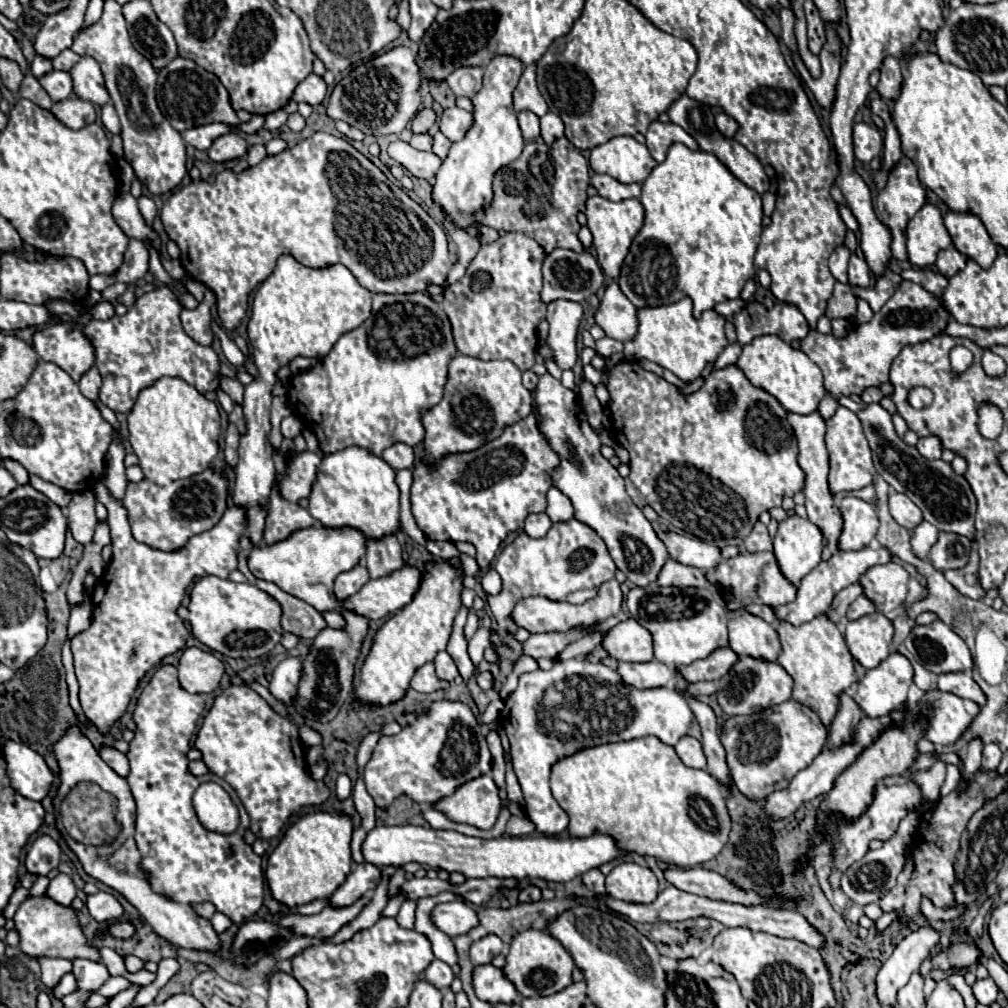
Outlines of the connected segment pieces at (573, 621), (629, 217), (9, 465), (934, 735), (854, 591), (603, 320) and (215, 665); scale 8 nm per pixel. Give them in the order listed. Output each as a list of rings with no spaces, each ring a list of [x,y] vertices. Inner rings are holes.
[[[616,579],[606,581],[600,589],[598,595],[582,605],[570,605],[570,603],[558,603],[546,597],[526,597],[522,601],[516,603],[514,611],[512,611],[512,619],[518,627],[524,627],[528,633],[566,633],[572,631],[574,627],[584,627],[586,631],[594,631],[594,627],[598,623],[604,623],[608,617],[618,615],[622,609],[622,591],[620,591],[620,583]]]
[[[600,195],[590,197],[586,203],[586,217],[588,217],[588,229],[594,235],[594,249],[598,265],[602,267],[604,275],[618,279],[618,271],[622,269],[622,263],[626,259],[626,251],[630,249],[632,239],[640,231],[644,223],[644,207],[638,199],[624,199],[624,201],[608,201]]]
[[[4,459],[2,461],[4,463],[4,467],[14,475],[14,479],[18,481],[18,485],[28,485],[30,483],[30,477],[28,477],[28,471],[22,467],[22,465],[18,465],[18,463],[14,463],[14,461],[10,461],[10,459]]]
[[[930,689],[910,709],[912,723],[924,723],[924,737],[934,745],[952,745],[978,715],[974,701]]]
[[[854,583],[854,585],[842,589],[842,591],[834,597],[834,601],[832,601],[832,605],[830,605],[830,611],[828,611],[826,615],[828,615],[834,623],[842,623],[844,617],[846,617],[848,607],[850,607],[850,603],[852,603],[858,595],[862,595],[862,593],[864,593],[864,587],[862,587],[860,583]]]
[[[616,281],[606,287],[594,319],[596,325],[616,341],[624,343],[636,335],[636,307],[626,299],[626,295],[622,295],[622,291],[618,291]]]
[[[190,647],[182,653],[178,663],[180,685],[192,695],[212,693],[218,689],[224,675],[224,663],[198,647]]]

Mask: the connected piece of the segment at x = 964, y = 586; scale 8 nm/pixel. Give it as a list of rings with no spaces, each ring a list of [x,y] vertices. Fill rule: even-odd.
[[[972,551],[970,561],[966,567],[962,569],[950,569],[944,571],[944,577],[948,579],[948,583],[952,583],[962,595],[970,597],[970,599],[982,599],[986,595],[986,591],[980,587],[978,583],[978,555],[976,551]]]

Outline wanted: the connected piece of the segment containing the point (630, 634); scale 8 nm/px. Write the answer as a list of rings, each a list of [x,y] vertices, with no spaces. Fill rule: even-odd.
[[[634,619],[620,621],[616,627],[612,627],[606,633],[602,647],[618,661],[646,663],[654,659],[652,635]]]

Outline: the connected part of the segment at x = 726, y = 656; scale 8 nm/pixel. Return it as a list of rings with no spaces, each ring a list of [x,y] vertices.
[[[720,647],[718,651],[712,651],[706,659],[694,661],[688,667],[680,667],[678,673],[688,679],[690,683],[696,681],[718,681],[730,667],[738,661],[738,655],[730,647]]]

